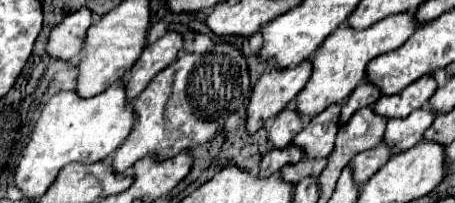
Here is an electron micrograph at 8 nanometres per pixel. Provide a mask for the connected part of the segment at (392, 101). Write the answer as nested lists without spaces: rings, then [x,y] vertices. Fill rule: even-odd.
[[[424,75],[418,81],[414,81],[412,85],[408,85],[402,93],[396,95],[382,95],[376,105],[374,111],[382,117],[408,117],[412,111],[420,109],[426,101],[430,101],[430,97],[436,91],[436,81],[432,75]]]

